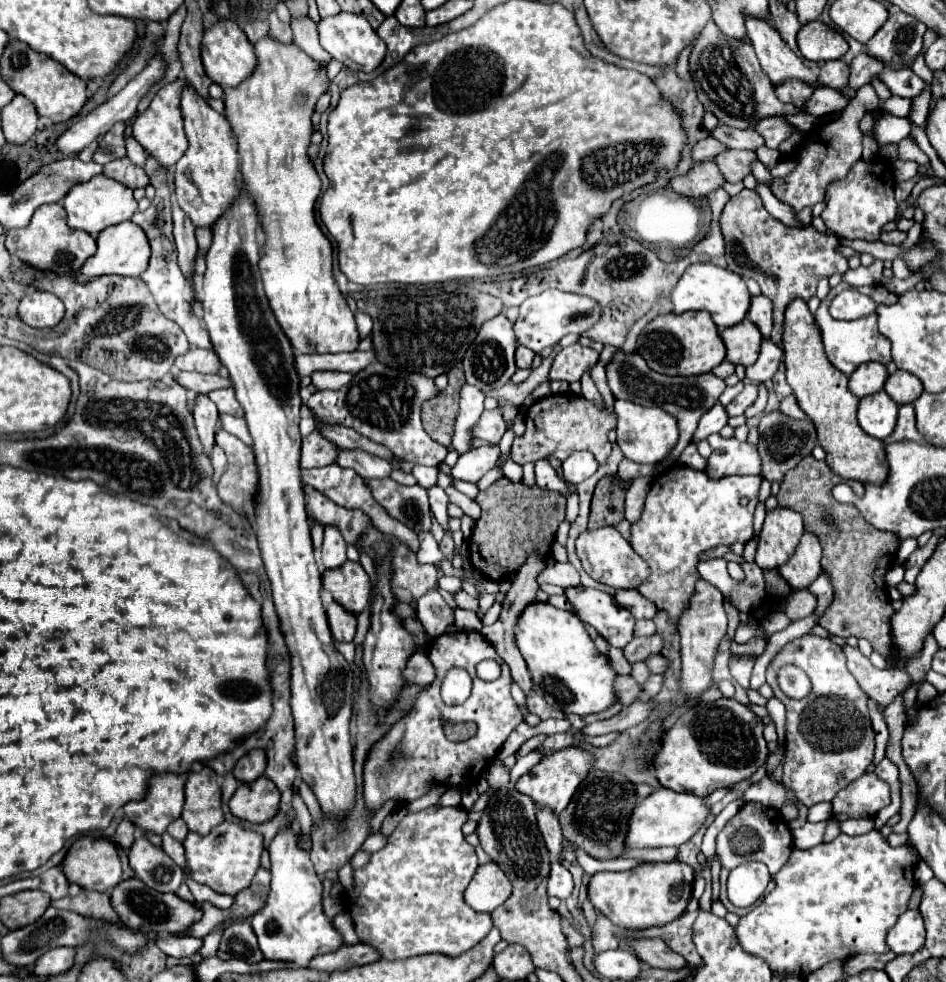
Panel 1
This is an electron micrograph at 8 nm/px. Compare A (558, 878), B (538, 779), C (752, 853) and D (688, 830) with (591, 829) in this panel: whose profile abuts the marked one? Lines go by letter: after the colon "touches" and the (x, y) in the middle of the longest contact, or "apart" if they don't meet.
A: apart
B: touches (575, 791)
C: apart
D: touches (626, 825)

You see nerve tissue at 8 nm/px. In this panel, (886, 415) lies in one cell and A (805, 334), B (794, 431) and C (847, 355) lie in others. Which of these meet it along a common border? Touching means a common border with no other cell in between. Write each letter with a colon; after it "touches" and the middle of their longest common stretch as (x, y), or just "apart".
A: touches (861, 427)
B: apart
C: apart

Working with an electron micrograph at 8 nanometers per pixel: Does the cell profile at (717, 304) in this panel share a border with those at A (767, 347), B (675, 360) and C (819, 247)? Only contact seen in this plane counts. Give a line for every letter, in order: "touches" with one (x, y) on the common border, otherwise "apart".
A: apart
B: touches (697, 310)
C: touches (735, 273)

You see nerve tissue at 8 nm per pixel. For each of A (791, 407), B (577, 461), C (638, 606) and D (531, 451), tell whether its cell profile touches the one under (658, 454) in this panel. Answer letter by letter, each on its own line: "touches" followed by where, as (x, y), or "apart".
A: apart
B: apart
C: apart
D: touches (616, 419)

